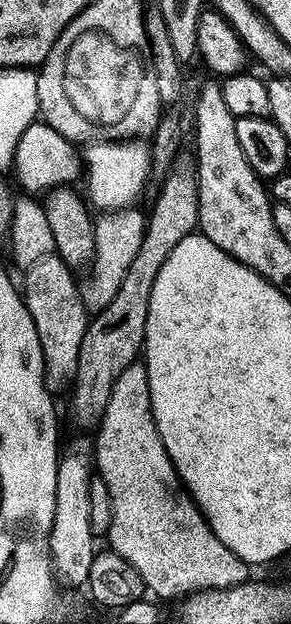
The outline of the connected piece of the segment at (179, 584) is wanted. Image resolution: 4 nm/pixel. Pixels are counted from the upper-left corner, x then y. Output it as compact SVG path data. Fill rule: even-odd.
M146 364L130 365L117 375L95 435L93 465L113 503L113 519L106 540L117 555L137 569L144 586L150 592L152 589L156 598L182 599L188 593L228 589L248 580L247 562L233 555L233 551L217 539L180 481L165 451L165 443L161 443L151 410Z

